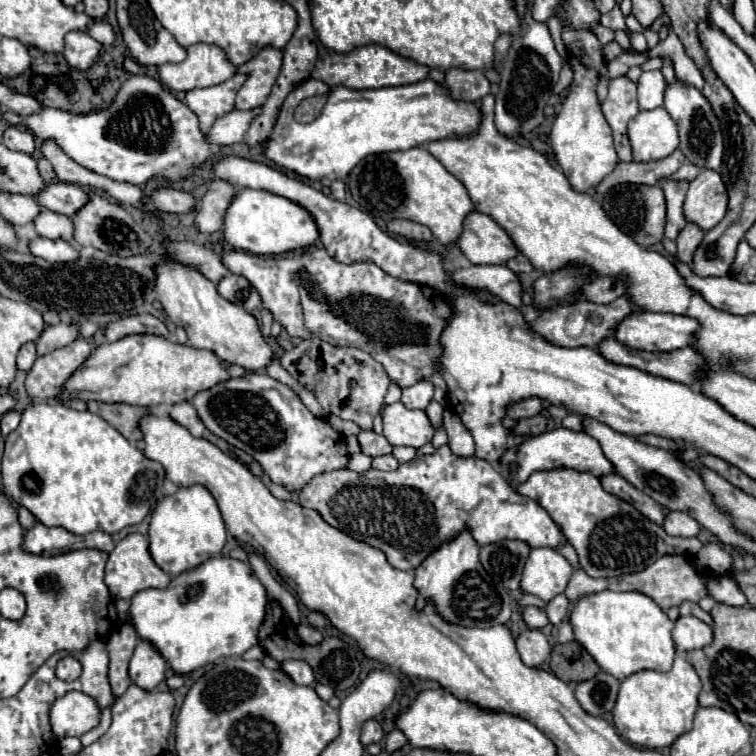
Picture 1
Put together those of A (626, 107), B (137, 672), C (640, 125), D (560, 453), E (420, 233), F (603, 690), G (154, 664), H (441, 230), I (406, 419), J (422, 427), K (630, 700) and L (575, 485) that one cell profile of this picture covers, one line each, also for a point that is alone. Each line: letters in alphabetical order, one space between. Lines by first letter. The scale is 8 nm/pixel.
A
B G
C
D
E
F
H
I J
K
L

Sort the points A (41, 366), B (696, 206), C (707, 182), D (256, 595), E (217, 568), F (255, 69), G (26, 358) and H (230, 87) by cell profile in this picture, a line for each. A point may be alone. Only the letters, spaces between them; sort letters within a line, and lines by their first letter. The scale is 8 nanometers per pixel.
A
B C
D E
F
G
H

